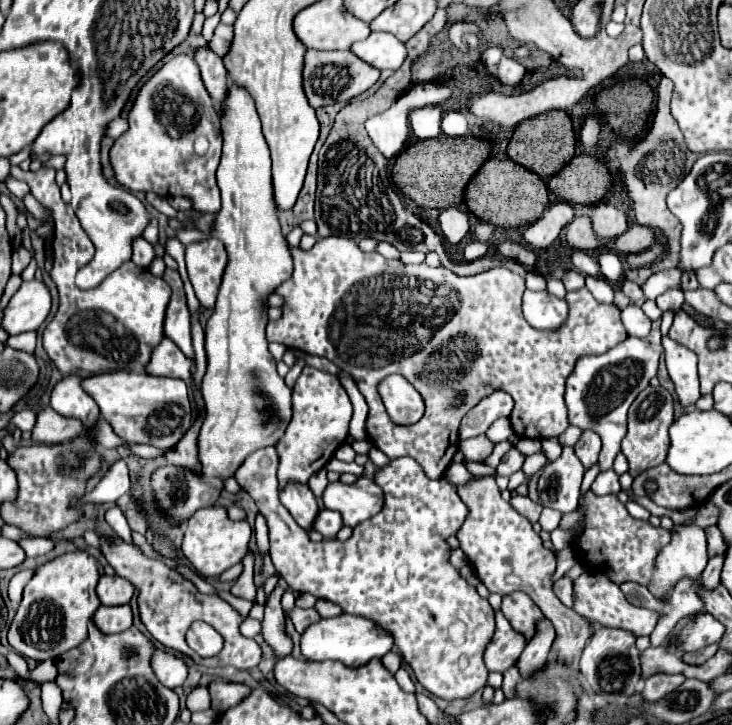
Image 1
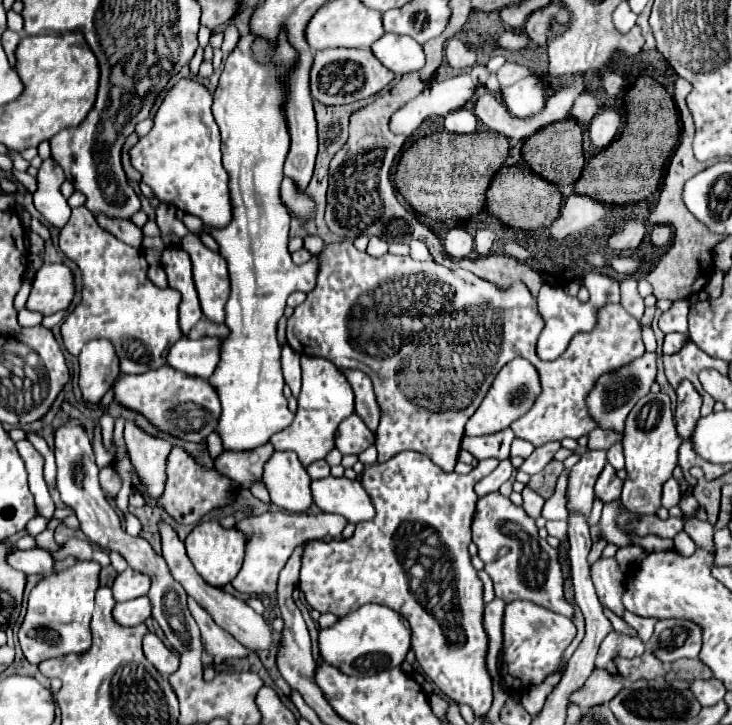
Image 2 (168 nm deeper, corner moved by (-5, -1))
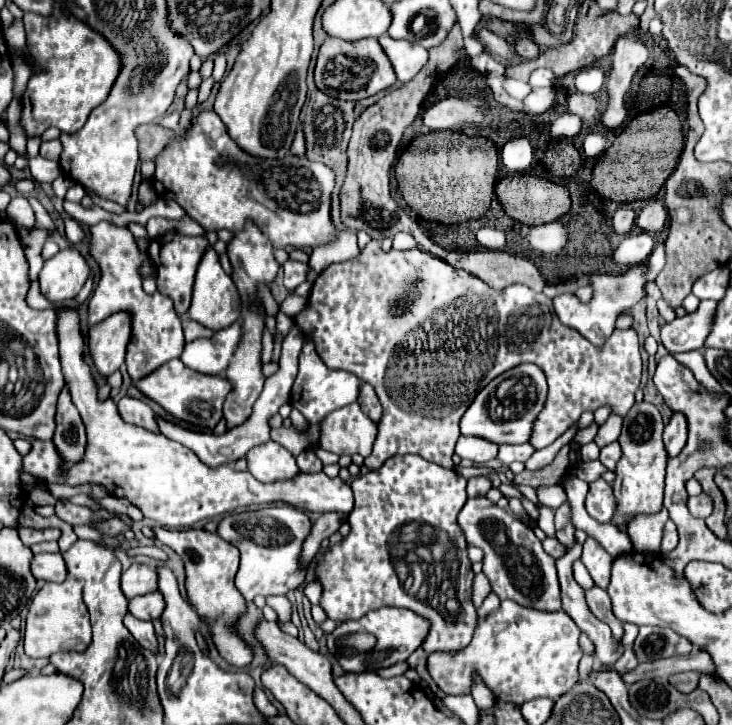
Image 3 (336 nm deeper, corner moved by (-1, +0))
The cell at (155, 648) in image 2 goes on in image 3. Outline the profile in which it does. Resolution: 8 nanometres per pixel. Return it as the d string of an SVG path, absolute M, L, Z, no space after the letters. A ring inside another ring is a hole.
M133 614L125 616L125 626L127 630L135 636L135 640L143 646L149 646L149 650L157 652L157 640L155 640L155 632L153 632L153 624L135 618Z

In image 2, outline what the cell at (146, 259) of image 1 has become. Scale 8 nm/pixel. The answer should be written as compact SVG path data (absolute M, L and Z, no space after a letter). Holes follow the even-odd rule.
M97 219L97 223L101 227L105 227L107 231L111 231L119 241L135 247L135 249L143 249L143 231L141 227L137 227L133 221L127 219Z

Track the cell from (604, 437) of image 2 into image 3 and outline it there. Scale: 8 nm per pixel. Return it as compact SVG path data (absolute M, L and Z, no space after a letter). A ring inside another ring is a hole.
M611 414L609 420L599 428L599 432L595 436L595 444L601 448L605 444L615 442L619 438L619 434L621 434L621 424L623 424L623 418L617 416L617 414Z

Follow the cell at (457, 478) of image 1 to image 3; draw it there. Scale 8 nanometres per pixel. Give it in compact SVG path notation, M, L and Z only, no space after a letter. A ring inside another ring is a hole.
M469 478L467 482L467 496L469 498L479 498L485 496L491 488L491 482L487 478Z

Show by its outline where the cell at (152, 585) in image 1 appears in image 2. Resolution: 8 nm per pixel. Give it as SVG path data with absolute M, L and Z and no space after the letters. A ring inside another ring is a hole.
M189 597L187 605L201 629L203 651L213 657L215 665L221 665L229 657L241 659L241 657L247 657L253 653L253 649L249 649L249 647L241 645L237 639L233 639L233 635L229 631L223 631L223 627L219 627L211 619L211 615L207 615L207 611L203 611L203 607L199 607L199 603L195 603L195 599Z

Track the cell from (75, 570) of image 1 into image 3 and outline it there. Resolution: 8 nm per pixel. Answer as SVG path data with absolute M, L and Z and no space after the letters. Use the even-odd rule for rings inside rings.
M67 578L61 584L47 582L33 598L25 618L25 654L31 658L49 658L55 652L83 652L91 644L91 622L83 602L83 584L75 578Z

